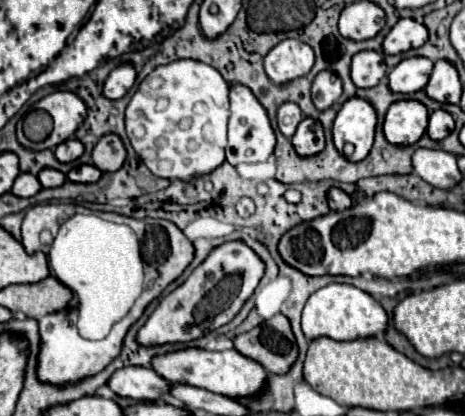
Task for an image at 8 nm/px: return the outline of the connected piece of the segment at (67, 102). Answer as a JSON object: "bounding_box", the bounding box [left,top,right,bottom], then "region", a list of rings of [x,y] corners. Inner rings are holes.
{"bounding_box":[16,92,86,150],"region":[[[54,92],[44,96],[40,102],[34,104],[34,108],[44,110],[54,120],[54,130],[44,142],[34,143],[26,138],[23,131],[23,120],[16,125],[16,137],[19,143],[28,150],[54,150],[58,144],[66,142],[82,124],[86,116],[86,104],[72,92]]]}

